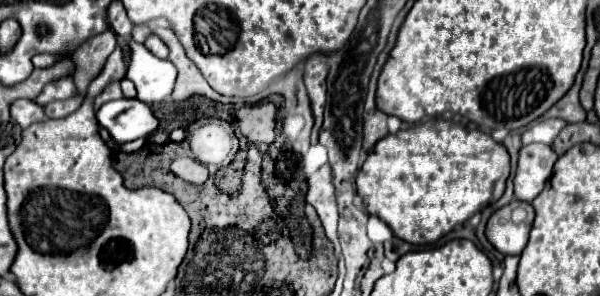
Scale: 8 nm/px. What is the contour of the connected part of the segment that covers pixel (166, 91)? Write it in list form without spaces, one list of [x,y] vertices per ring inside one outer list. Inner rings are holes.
[[[131,41],[131,61],[127,79],[137,87],[137,99],[143,103],[159,103],[171,97],[177,79],[177,69],[169,59],[159,59],[149,53],[141,43]]]

